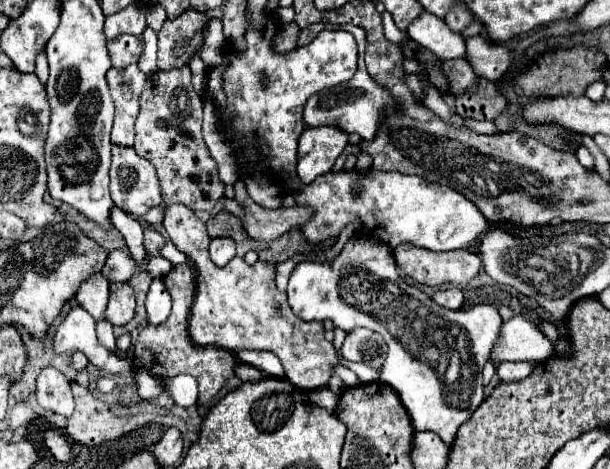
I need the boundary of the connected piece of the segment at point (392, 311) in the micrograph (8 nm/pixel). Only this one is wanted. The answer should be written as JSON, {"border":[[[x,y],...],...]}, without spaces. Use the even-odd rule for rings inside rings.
{"border":[[[352,236],[352,242],[346,242],[342,252],[332,262],[300,262],[290,276],[286,292],[294,314],[302,320],[332,320],[336,328],[346,332],[362,326],[382,334],[388,344],[388,360],[380,370],[380,382],[392,386],[398,392],[416,432],[436,432],[448,446],[454,444],[462,422],[466,422],[484,400],[480,372],[482,366],[490,360],[490,350],[502,326],[502,318],[494,304],[478,304],[470,310],[446,310],[438,306],[424,292],[408,286],[400,278],[398,266],[394,262],[394,252],[390,246],[386,246],[386,242],[362,236]],[[452,358],[456,364],[456,376],[454,384],[446,384],[444,374]]]}

